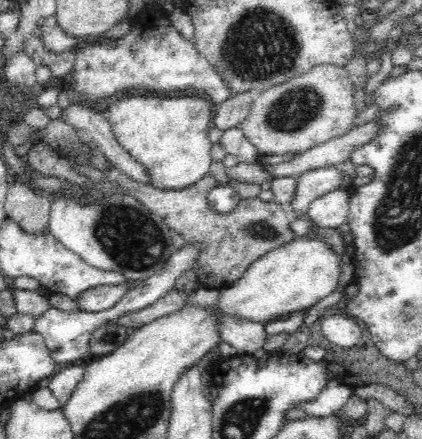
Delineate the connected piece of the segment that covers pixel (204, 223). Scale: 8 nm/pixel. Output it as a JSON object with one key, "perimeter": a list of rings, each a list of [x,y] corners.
{"perimeter":[[[209,173],[205,178],[197,183],[191,184],[189,187],[178,189],[176,191],[160,191],[150,184],[142,184],[138,180],[128,180],[122,184],[124,190],[132,195],[138,202],[141,202],[152,214],[158,216],[159,219],[169,226],[172,232],[182,235],[188,247],[196,247],[197,257],[191,264],[192,270],[196,273],[198,284],[200,287],[208,287],[217,289],[236,281],[251,264],[252,261],[258,260],[260,256],[264,256],[266,252],[279,248],[297,238],[296,234],[290,229],[290,222],[295,220],[292,212],[285,206],[275,203],[274,201],[262,201],[257,197],[240,199],[236,208],[228,214],[218,214],[208,206],[208,192],[216,186],[217,183]]]}

